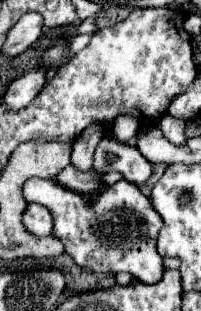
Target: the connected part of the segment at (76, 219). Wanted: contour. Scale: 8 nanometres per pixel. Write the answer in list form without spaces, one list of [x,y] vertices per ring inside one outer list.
[[[29,178],[23,184],[23,196],[27,202],[43,204],[53,216],[53,236],[63,242],[65,252],[77,266],[93,274],[119,274],[127,272],[143,284],[157,284],[165,272],[163,258],[157,254],[157,236],[163,228],[163,220],[135,184],[119,180],[105,188],[97,196],[85,196],[67,190],[55,180]]]

